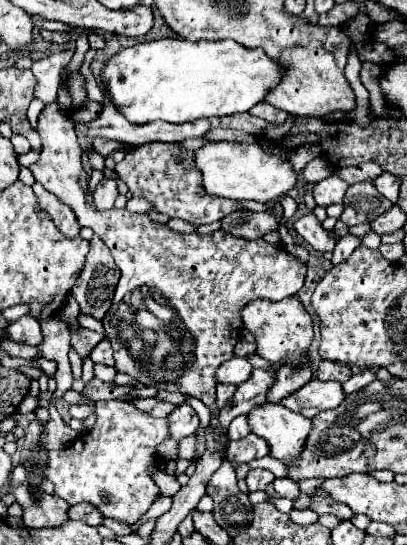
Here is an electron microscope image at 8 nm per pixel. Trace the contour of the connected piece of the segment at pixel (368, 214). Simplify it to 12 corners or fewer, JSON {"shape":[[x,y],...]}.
{"shape":[[363,181],[347,189],[345,225],[369,223],[391,203]]}

